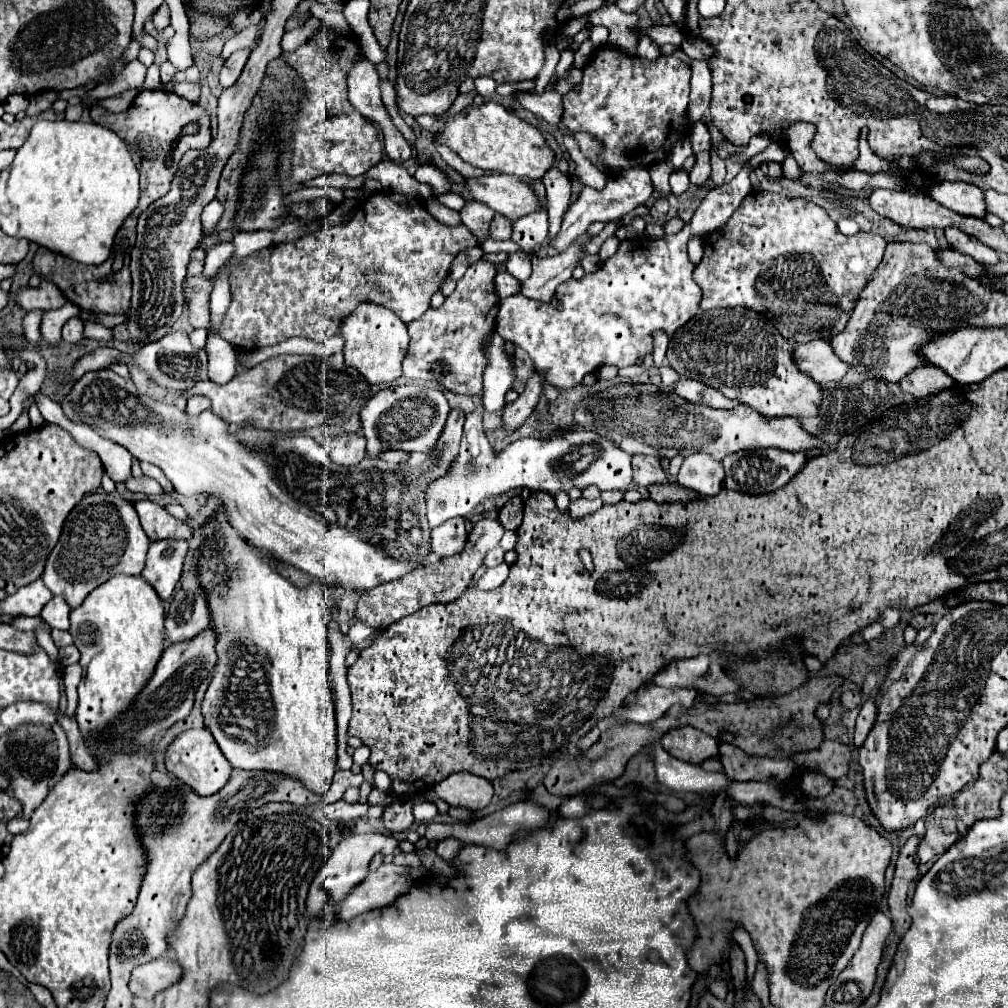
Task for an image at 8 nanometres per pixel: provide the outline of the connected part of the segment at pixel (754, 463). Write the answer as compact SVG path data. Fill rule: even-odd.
M762 449L762 451L738 451L734 455L728 455L722 461L726 469L724 487L730 491L740 491L748 495L764 495L772 493L776 489L782 489L804 465L806 455L804 453L786 453L786 451L774 451L774 449Z

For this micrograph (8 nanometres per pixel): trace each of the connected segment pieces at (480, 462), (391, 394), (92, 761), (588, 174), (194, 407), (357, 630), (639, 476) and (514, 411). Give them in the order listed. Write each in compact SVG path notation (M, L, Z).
M478 395L472 397L474 411L466 415L464 437L460 443L460 453L454 459L450 471L428 483L424 491L426 515L430 529L442 525L450 517L468 517L476 505L486 499L496 499L514 489L548 491L554 495L558 489L570 491L572 487L584 489L586 485L596 485L600 491L626 491L632 483L632 455L622 451L614 441L578 427L562 437L548 439L518 439L510 443L500 455L494 455L482 431L482 401Z
M388 385L380 389L362 409L362 433L368 441L368 455L376 457L382 449L430 453L438 439L438 431L442 431L446 423L448 411L448 399L438 389L418 385Z
M60 715L56 723L66 731L66 737L68 737L68 743L70 743L70 763L72 763L72 767L82 769L82 771L98 771L100 765L98 765L96 757L90 753L88 739L82 735L82 731L76 723L76 717L74 715L72 717Z
M564 133L564 147L570 151L570 157L572 157L574 165L576 165L576 169L574 169L574 179L576 179L582 187L594 187L594 189L602 191L608 177L606 177L588 157L584 157L584 155L578 151L576 141L570 139L566 133Z
M190 397L188 407L186 407L186 413L188 413L190 417L198 417L204 409L208 409L206 397Z
M358 622L350 628L348 636L353 642L360 643L367 639L373 632L374 629L372 627L366 625L366 623Z
M634 455L634 483L642 487L648 487L654 483L668 483L668 475L660 467L660 459Z
M534 371L532 373L532 379L526 385L526 391L514 403L506 403L504 405L504 411L502 411L502 427L504 427L504 431L508 435L530 417L530 413L534 411L534 407L538 403L540 391L542 391L542 377Z

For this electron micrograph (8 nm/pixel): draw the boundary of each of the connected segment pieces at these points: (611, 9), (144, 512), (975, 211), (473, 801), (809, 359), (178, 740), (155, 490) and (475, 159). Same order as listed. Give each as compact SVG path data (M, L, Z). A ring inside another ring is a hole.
M602 5L596 11L586 13L586 17L590 19L592 25L604 25L610 31L608 41L610 43L618 43L618 47L622 47L626 53L634 53L636 55L636 41L638 35L632 33L634 27L638 27L638 17L632 13L624 13L620 11L616 5Z
M138 501L134 503L140 525L150 541L162 541L162 539L190 539L192 533L186 523L174 519L170 513L166 513L158 503L154 501Z
M938 183L934 185L934 189L930 189L930 197L960 215L970 215L978 219L984 219L988 215L984 193L970 183Z
M452 773L438 785L434 785L426 799L436 801L442 799L450 807L466 807L472 811L484 809L492 799L492 783L488 779L476 777L472 773Z
M814 341L814 343L796 345L794 361L802 371L806 371L820 385L826 385L826 383L832 383L832 381L840 381L850 369L832 351L828 341Z
M186 729L180 735L174 737L174 741L168 745L164 753L164 763L170 773L174 773L180 781L184 781L188 787L192 787L198 795L212 795L220 791L220 787L226 785L230 779L230 763L222 755L220 747L216 745L212 733L204 729Z
M130 477L126 481L126 489L128 491L142 491L142 493L148 493L148 495L164 495L164 489L150 477L140 477L140 479Z
M484 101L482 105L472 103L458 115L446 117L442 129L438 129L434 135L434 141L450 147L474 167L494 169L528 179L542 179L554 161L554 153L546 147L540 131L534 125L518 119L514 113L506 111L496 101Z

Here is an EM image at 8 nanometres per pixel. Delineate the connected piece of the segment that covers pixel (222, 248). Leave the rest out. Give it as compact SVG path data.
M220 243L220 245L212 247L212 249L208 249L206 251L206 263L204 263L202 275L206 279L210 279L212 275L216 275L218 269L228 261L230 253L232 253L232 243Z

